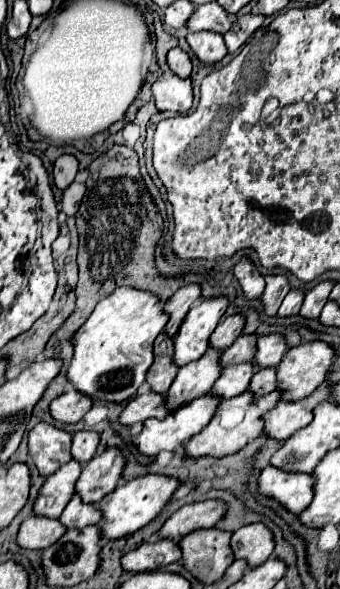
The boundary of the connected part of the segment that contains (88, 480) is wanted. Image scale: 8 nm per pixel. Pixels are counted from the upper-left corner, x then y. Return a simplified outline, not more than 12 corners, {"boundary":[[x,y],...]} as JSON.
{"boundary":[[119,447],[83,465],[77,493],[97,503],[111,493],[125,469]]}

